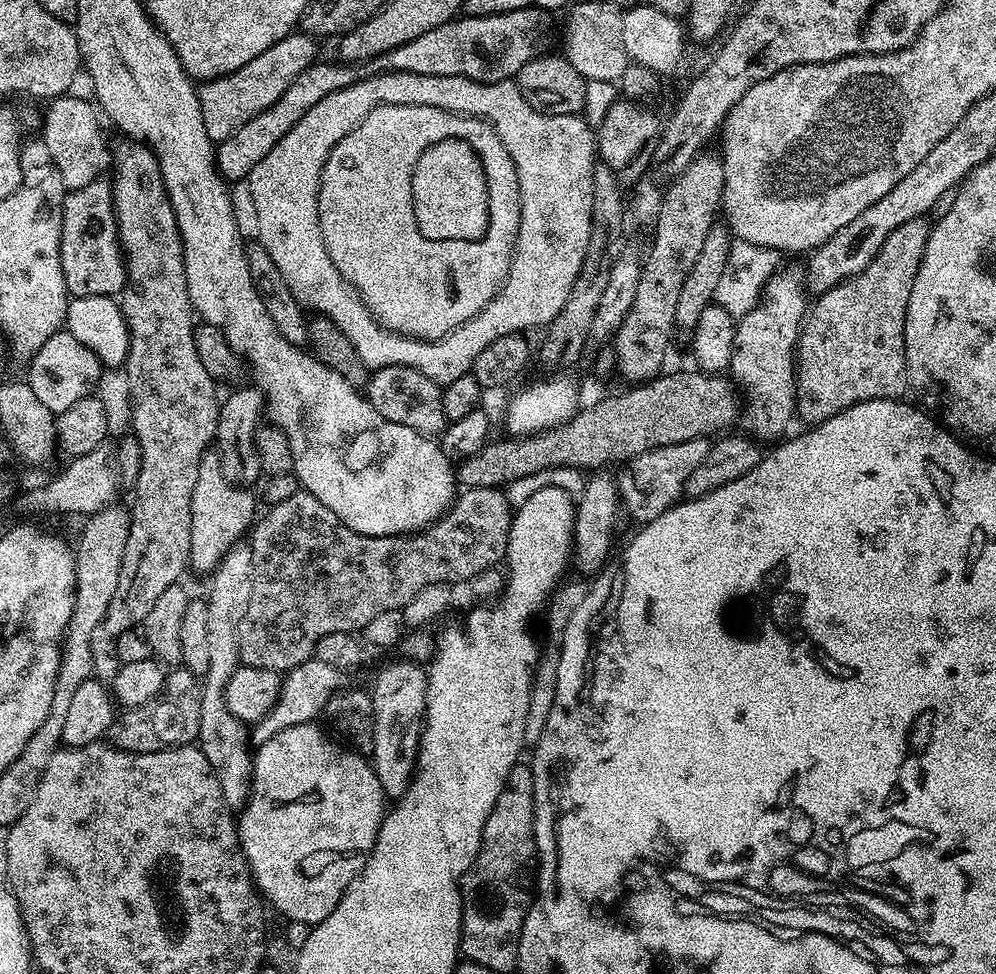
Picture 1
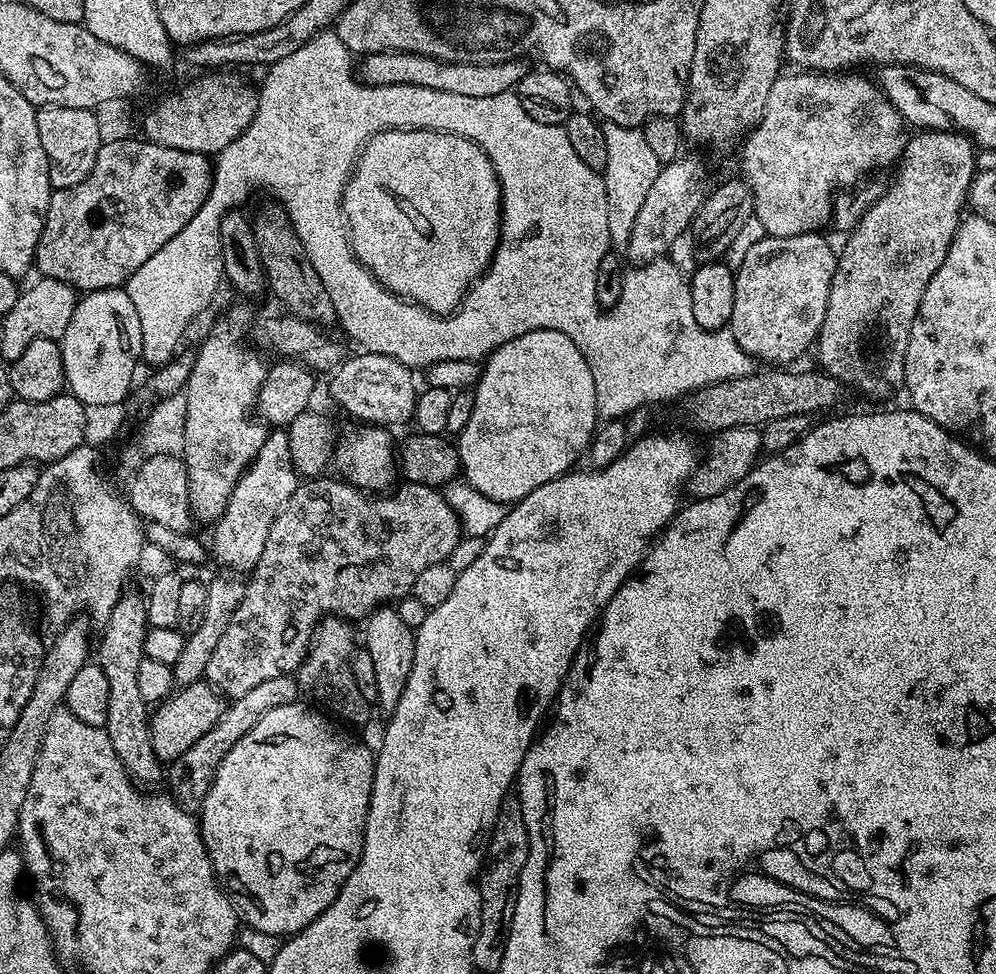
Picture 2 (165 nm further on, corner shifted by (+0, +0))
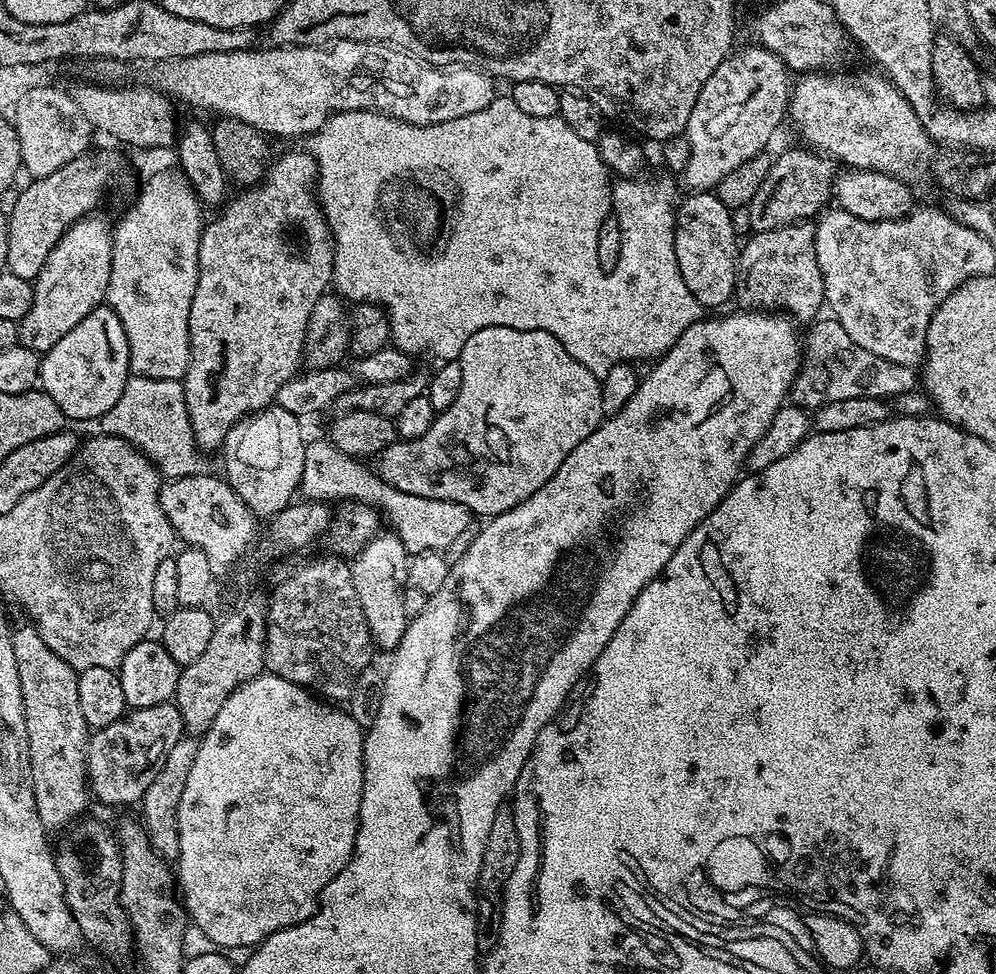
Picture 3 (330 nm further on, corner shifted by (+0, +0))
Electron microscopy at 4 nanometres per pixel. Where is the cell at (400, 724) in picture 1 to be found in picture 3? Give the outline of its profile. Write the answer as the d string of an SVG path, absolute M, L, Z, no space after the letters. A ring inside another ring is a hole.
M377 534L351 561L354 590L358 590L358 602L362 602L362 614L366 614L366 626L370 626L373 645L377 649L391 650L402 642L409 617L402 606L402 594L408 584L408 557L404 543L394 534Z

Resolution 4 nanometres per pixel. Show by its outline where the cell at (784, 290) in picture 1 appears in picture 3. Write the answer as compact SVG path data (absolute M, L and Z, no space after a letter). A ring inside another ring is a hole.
M804 222L749 235L736 257L735 299L740 299L748 310L779 310L796 322L815 321L825 307L822 270L818 270L814 250L815 237L815 227Z

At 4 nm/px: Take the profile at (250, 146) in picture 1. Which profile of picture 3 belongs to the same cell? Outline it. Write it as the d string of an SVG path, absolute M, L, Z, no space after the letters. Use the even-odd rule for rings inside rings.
M96 152L66 162L62 170L29 179L8 212L7 271L18 274L18 278L35 281L42 266L50 258L50 250L58 246L62 234L83 216L93 215L104 200L104 195L116 184L124 172L124 156L120 152Z

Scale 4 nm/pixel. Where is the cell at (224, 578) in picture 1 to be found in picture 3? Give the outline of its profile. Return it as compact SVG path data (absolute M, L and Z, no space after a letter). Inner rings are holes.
M269 406L248 413L232 427L230 434L226 434L222 445L223 479L228 481L234 494L246 502L257 518L275 516L293 503L294 497L300 492L306 443L300 424L301 417L290 414L290 410Z

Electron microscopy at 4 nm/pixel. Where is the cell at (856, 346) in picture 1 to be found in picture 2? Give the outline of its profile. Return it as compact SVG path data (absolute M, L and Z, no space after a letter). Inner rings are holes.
M920 130L916 137L904 145L902 160L904 169L896 181L887 185L886 191L862 214L852 229L844 249L836 257L836 273L830 286L830 298L824 321L820 327L818 349L819 367L838 378L849 389L857 388L864 396L884 400L904 388L904 363L908 339L918 306L930 278L942 266L950 242L962 219L962 211L969 199L969 188L978 171L977 149L971 140L959 130ZM876 332L880 340L888 340L888 348L868 349L864 339Z

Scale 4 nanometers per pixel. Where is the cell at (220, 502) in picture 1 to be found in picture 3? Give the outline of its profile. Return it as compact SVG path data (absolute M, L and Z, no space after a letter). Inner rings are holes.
M309 151L288 152L271 161L270 171L259 184L245 187L241 196L233 195L223 205L217 220L203 225L198 242L198 282L194 290L194 298L190 302L190 322L188 323L188 337L192 347L192 361L188 364L188 373L182 381L185 390L186 410L189 411L189 424L193 437L200 450L206 448L219 449L223 445L226 434L230 434L232 427L248 415L269 407L275 401L278 390L293 376L301 371L304 359L304 339L310 322L310 310L314 310L314 302L329 291L332 283L332 267L334 266L334 246L332 245L332 231L324 217L324 209L316 198L314 185L316 182L316 159Z

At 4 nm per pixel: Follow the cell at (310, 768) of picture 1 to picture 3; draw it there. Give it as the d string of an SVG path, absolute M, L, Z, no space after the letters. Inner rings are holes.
M261 674L247 680L218 710L218 718L208 731L199 737L194 754L194 766L190 766L190 775L186 777L186 790L182 790L182 802L178 802L178 838L180 855L175 857L174 871L179 895L182 897L184 911L188 919L203 931L217 949L227 950L234 946L253 947L261 944L267 936L278 930L286 930L298 922L306 922L316 912L320 895L331 880L350 862L356 845L356 835L360 825L360 807L364 789L364 737L365 729L354 722L343 707L333 706L317 698L306 688L300 688L281 676Z

